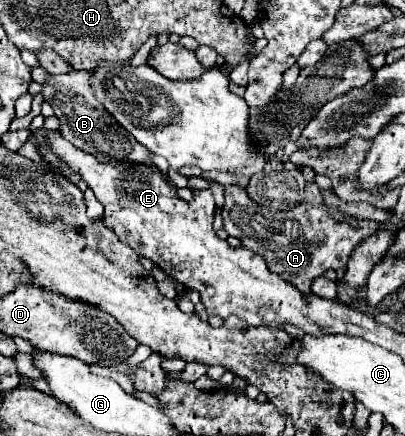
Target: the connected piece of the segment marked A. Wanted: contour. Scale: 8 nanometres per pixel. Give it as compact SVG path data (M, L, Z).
M311 183L305 189L305 199L291 211L269 211L249 199L247 191L239 185L225 187L225 205L223 205L223 227L229 235L239 237L243 247L249 247L257 255L267 261L269 271L277 273L285 281L293 283L299 291L311 291L311 279L319 277L325 269L335 269L345 273L347 261L353 249L375 235L383 223L359 219L359 217L343 217L343 221L329 215L323 203L323 191L317 183Z

